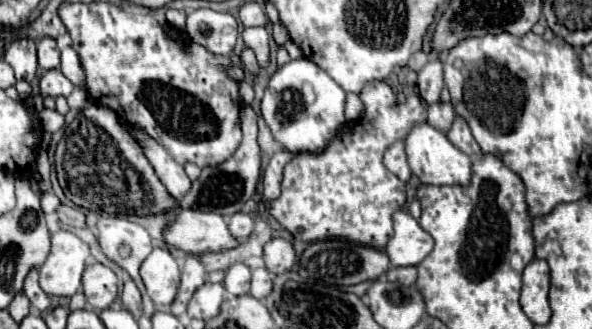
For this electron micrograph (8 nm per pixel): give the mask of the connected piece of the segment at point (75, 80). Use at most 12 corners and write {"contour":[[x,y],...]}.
{"contour":[[73,47],[61,51],[61,71],[73,85],[85,87],[79,55]]}

